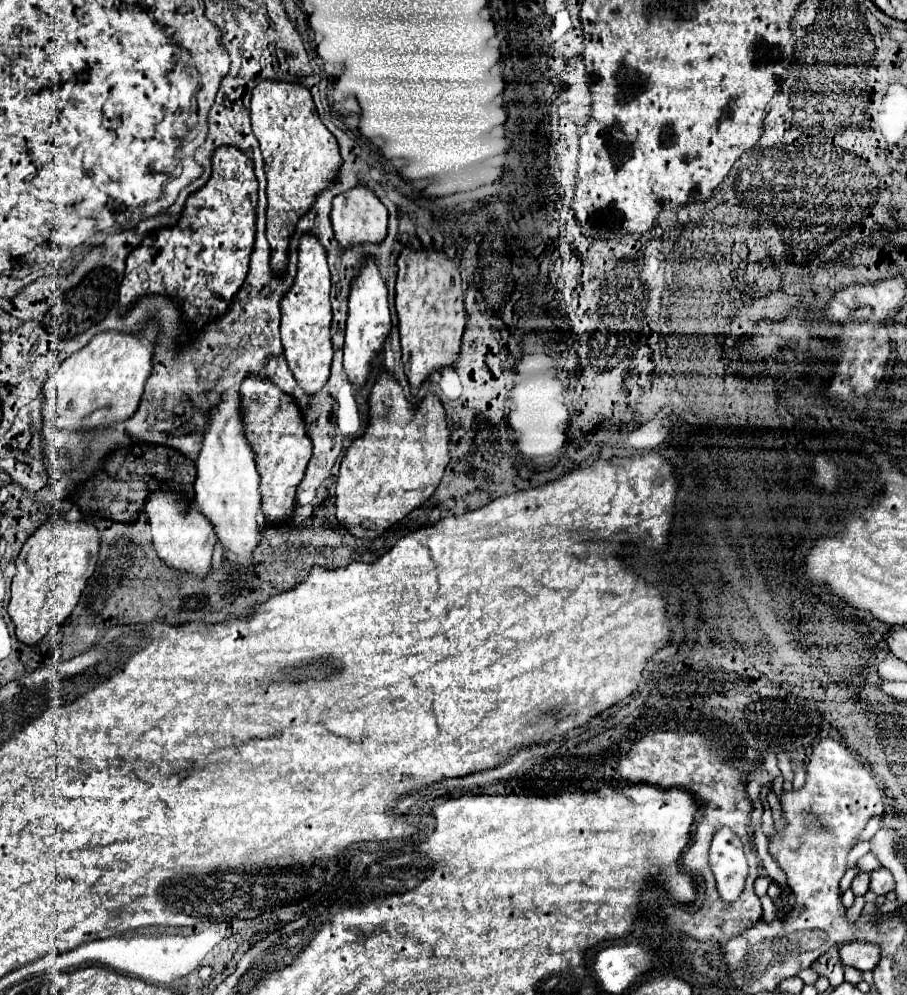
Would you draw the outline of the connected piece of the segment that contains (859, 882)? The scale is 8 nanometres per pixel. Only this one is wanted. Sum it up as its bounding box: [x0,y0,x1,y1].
[850,873,870,895]

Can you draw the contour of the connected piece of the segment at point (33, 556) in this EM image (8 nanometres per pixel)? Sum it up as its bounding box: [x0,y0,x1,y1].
[8,515,100,645]

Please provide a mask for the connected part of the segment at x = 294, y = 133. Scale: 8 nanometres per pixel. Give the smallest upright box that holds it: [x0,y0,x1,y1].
[252,81,340,271]

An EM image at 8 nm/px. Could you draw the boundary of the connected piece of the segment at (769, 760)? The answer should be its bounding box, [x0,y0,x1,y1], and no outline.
[763,752,781,781]

